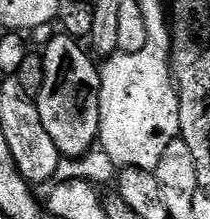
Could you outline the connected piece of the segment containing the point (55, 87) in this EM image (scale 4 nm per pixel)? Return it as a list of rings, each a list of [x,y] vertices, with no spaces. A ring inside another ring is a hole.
[[[60,32],[48,44],[44,54],[44,80],[36,97],[36,105],[41,116],[42,124],[50,138],[54,140],[60,154],[67,158],[81,158],[88,153],[92,144],[88,142],[93,139],[94,130],[85,123],[88,120],[95,121],[98,116],[97,104],[99,103],[100,92],[100,68],[97,61],[92,60],[93,55],[89,54],[81,47],[81,41],[71,35]]]

